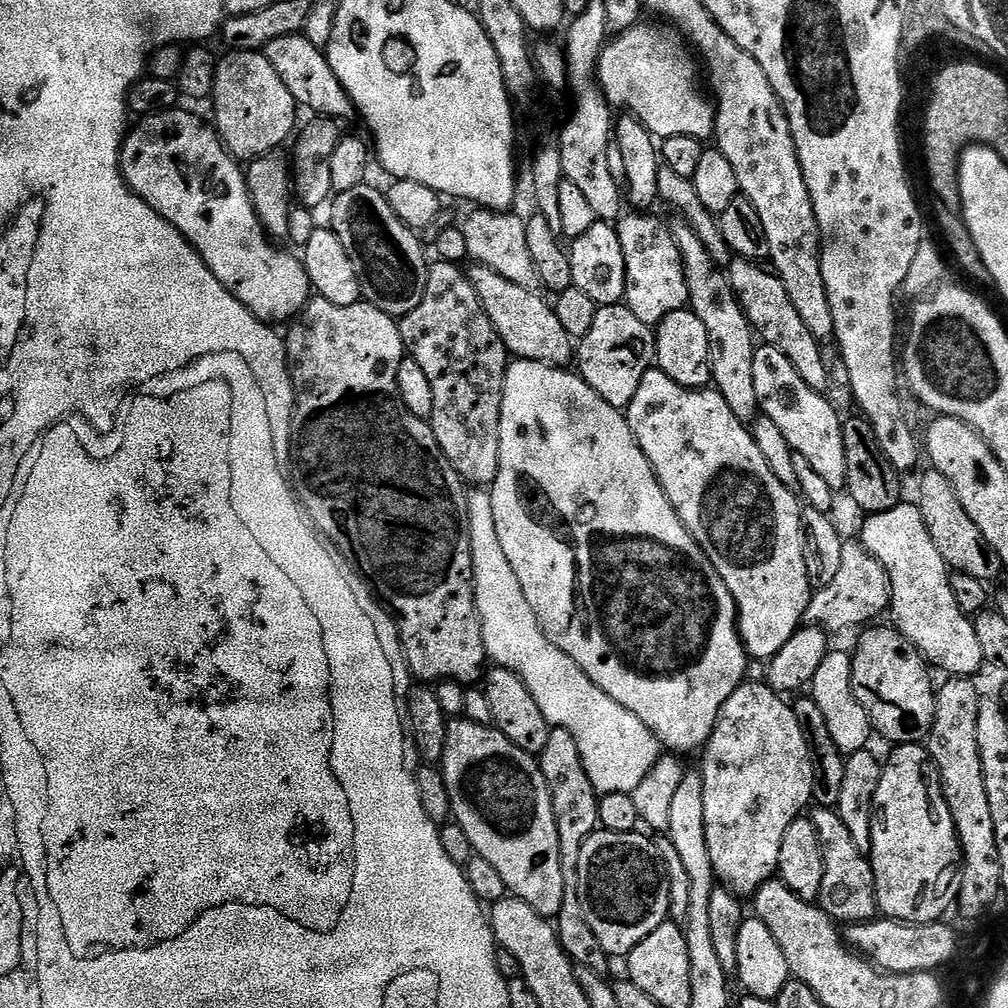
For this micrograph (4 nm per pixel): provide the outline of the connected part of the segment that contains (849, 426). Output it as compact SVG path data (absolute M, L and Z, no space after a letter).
M855 414L843 421L842 446L846 450L846 493L864 511L864 514L885 512L902 503L900 496L901 473L886 458L882 446L878 446L878 434L863 415Z

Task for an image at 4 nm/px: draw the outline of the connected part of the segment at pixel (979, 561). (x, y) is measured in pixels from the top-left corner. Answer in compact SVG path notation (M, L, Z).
M929 467L927 471L920 476L918 507L922 522L926 522L926 530L930 530L930 538L934 538L934 546L938 546L938 554L942 554L944 563L952 572L970 574L970 578L985 582L998 579L1002 571L998 554L986 543L982 530L974 526L974 518L966 514L962 502L958 502L958 494L954 486L950 486L950 478L934 467Z

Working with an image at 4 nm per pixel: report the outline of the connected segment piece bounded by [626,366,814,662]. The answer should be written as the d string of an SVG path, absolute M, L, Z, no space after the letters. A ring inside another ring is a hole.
M654 366L642 378L634 398L628 403L626 415L630 430L642 450L642 454L646 454L646 458L666 494L666 498L674 506L678 518L682 518L686 530L690 530L694 542L698 542L698 546L706 554L706 558L710 558L710 562L714 566L714 570L718 570L722 582L726 582L726 590L730 590L730 594L736 603L736 619L740 630L740 638L744 642L744 648L748 651L749 657L753 661L767 662L771 660L773 656L778 654L778 650L782 650L782 646L786 646L786 642L790 642L793 634L805 623L807 606L814 595L812 583L806 574L804 534L800 530L802 504L797 493L786 490L786 486L782 486L782 482L778 482L778 478L774 478L774 473L770 471L770 466L766 466L766 458L762 458L762 450L758 450L751 431L741 420L734 418L734 410L730 410L730 406L726 406L726 398L722 398L722 394L711 387L699 390L683 388L678 386L678 382L666 378L666 374L662 374L659 368Z

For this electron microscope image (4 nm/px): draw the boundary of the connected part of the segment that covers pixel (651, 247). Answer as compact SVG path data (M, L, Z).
M640 210L631 214L633 216L621 215L616 224L618 242L622 242L622 255L626 257L623 303L628 305L634 318L655 326L670 314L689 307L686 270L671 227L667 223L663 224L658 217L648 216L652 214Z

